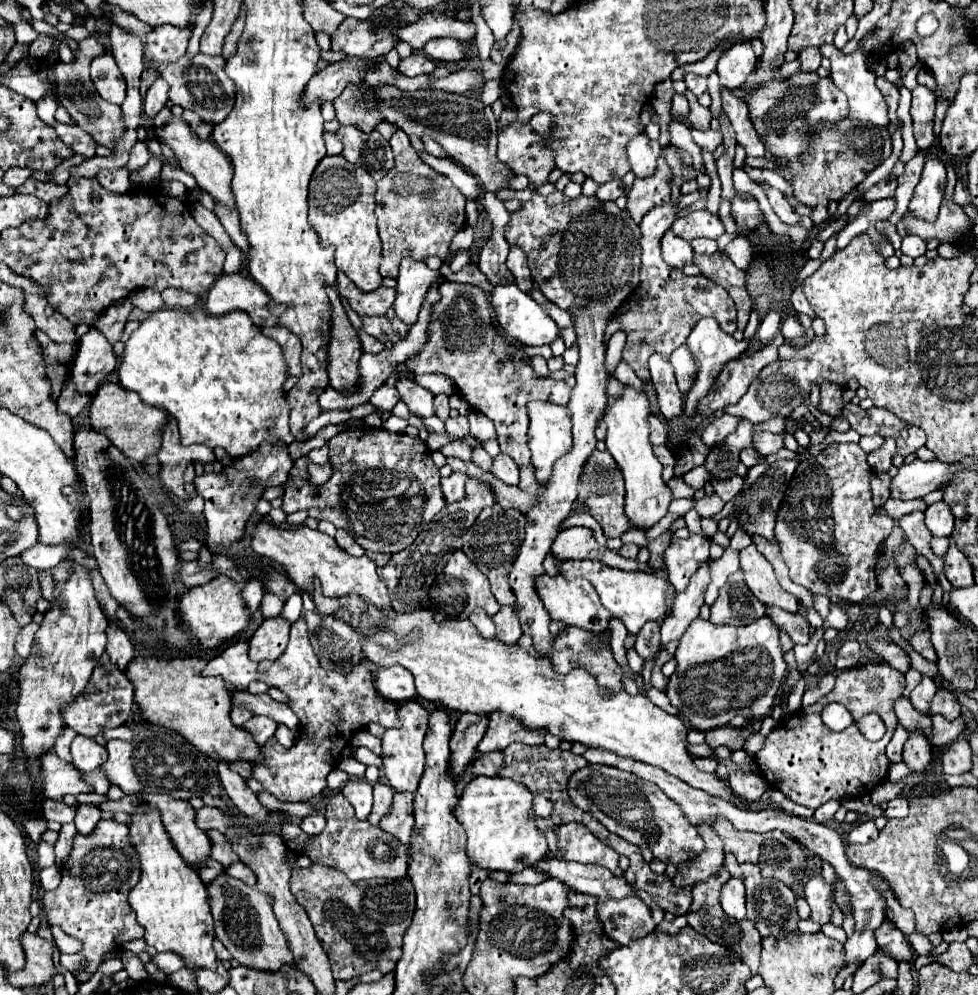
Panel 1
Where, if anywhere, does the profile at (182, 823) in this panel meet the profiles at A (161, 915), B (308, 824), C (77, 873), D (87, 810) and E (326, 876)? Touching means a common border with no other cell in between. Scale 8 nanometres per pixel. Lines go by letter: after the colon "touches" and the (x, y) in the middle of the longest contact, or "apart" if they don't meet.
A: touches (168, 834)
B: apart
C: apart
D: apart
E: apart

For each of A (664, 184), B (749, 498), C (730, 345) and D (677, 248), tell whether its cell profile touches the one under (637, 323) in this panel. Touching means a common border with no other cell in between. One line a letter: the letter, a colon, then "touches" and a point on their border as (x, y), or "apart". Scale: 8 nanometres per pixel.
A: touches (652, 208)
B: apart
C: touches (713, 320)
D: touches (662, 256)

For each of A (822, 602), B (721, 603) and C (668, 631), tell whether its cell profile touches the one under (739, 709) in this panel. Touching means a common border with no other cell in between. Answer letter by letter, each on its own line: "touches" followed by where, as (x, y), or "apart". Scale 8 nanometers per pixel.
A: apart
B: touches (735, 625)
C: touches (688, 626)

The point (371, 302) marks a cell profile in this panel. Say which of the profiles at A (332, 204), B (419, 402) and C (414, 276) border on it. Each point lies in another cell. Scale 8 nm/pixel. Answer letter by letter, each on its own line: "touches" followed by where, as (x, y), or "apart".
A: touches (355, 283)
B: apart
C: touches (394, 297)

